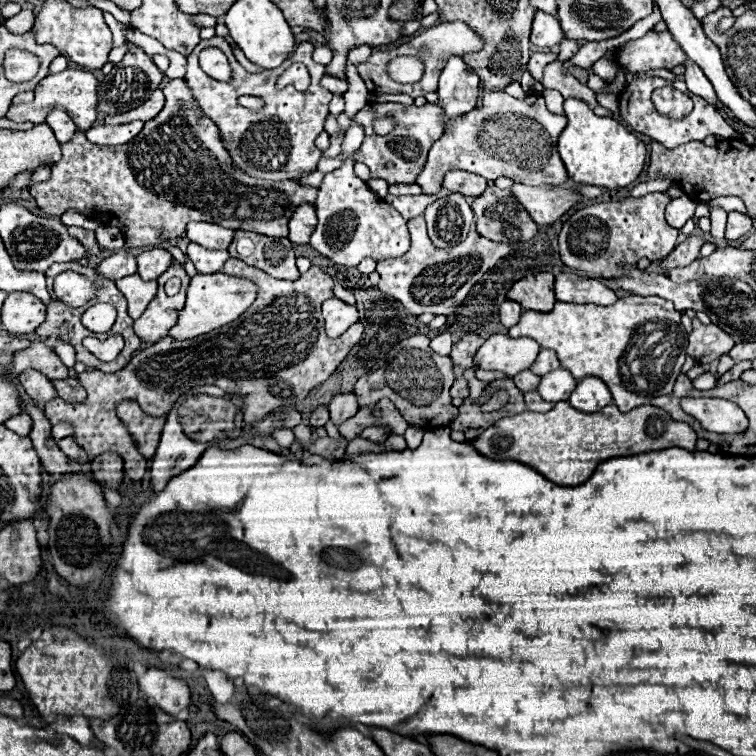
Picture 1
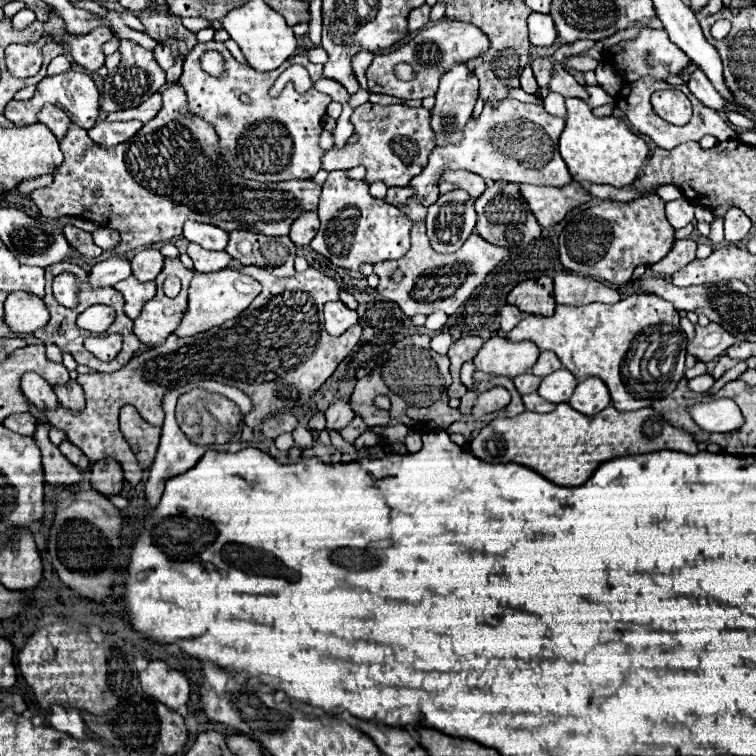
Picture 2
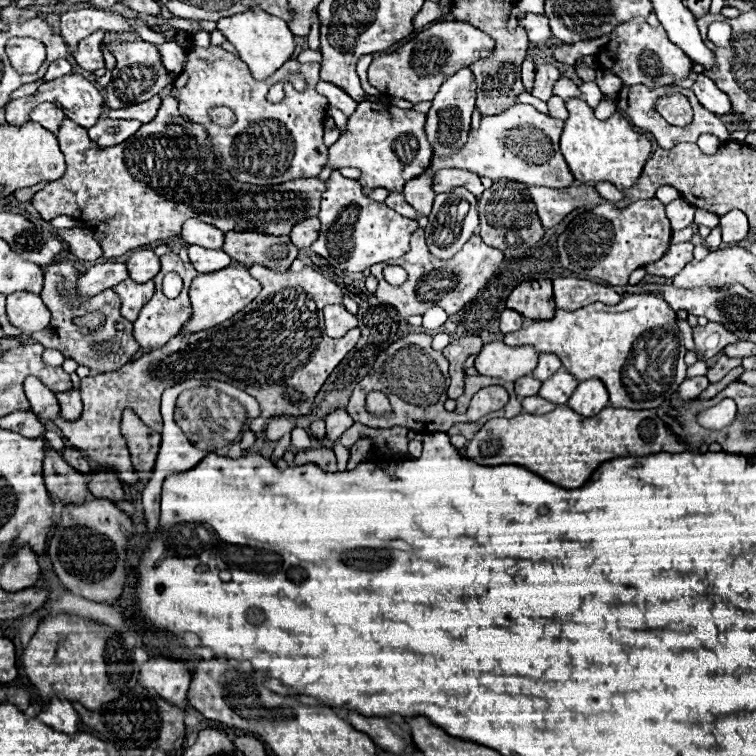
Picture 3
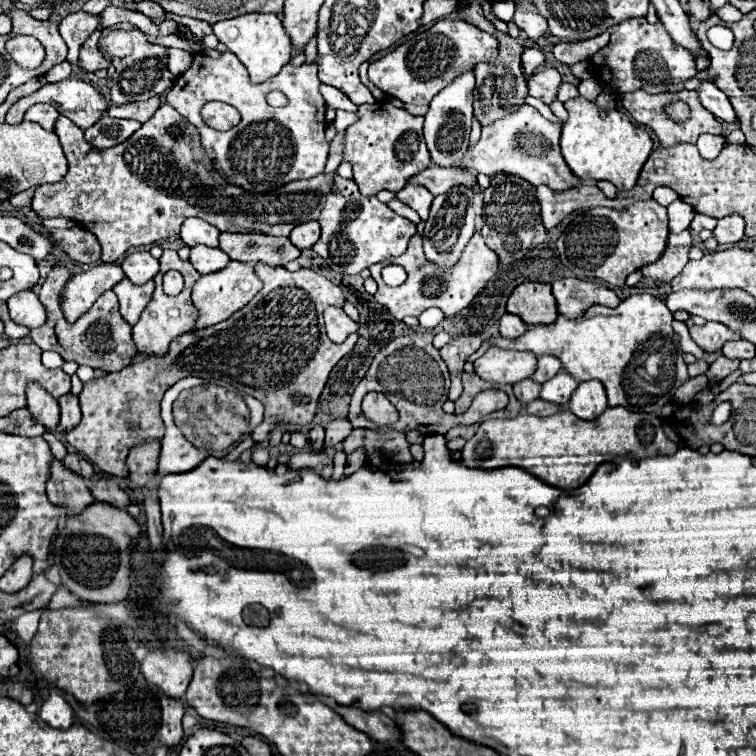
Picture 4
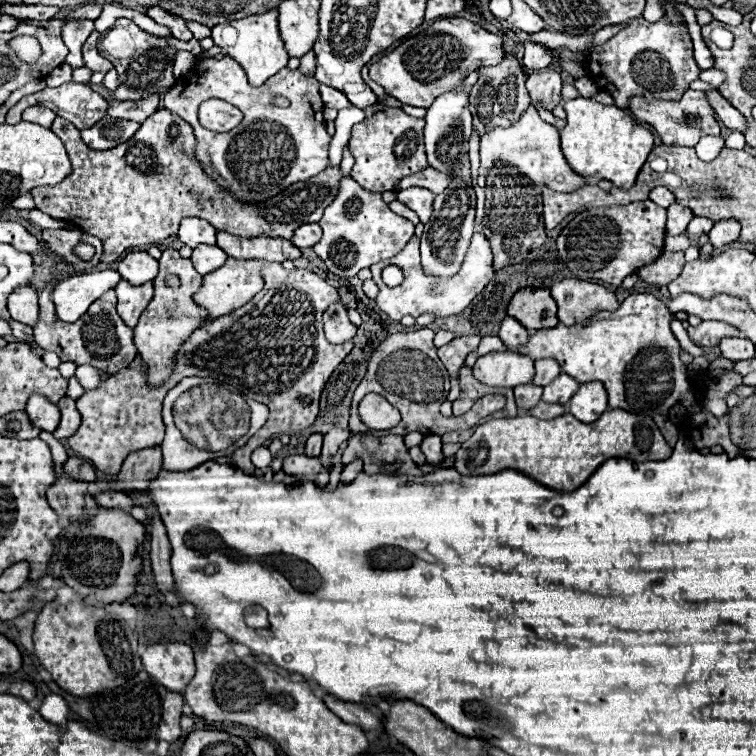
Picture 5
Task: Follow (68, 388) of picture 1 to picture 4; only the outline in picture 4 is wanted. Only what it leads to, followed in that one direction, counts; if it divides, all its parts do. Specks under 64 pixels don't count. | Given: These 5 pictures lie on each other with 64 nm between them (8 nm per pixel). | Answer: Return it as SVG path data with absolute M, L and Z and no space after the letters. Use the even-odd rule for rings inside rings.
M72 394L60 396L58 404L62 410L62 418L60 418L60 424L56 426L54 432L64 434L64 432L68 432L68 428L74 428L80 422L80 406L78 406L78 398Z

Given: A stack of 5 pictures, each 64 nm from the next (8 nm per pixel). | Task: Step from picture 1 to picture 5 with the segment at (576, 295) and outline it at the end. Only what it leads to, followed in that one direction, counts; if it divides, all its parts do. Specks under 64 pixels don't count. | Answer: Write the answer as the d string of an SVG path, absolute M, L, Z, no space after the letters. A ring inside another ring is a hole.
M576 278L554 284L550 294L558 304L558 320L568 326L580 324L602 310L614 312L620 306L616 296L604 286Z

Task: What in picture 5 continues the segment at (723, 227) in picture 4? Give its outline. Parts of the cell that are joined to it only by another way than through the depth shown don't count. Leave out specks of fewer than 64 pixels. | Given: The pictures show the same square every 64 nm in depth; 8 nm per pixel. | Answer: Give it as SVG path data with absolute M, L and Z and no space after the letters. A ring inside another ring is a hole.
M724 220L724 222L716 222L714 228L708 232L708 238L712 242L714 248L726 246L730 242L736 242L740 236L740 224L736 220Z

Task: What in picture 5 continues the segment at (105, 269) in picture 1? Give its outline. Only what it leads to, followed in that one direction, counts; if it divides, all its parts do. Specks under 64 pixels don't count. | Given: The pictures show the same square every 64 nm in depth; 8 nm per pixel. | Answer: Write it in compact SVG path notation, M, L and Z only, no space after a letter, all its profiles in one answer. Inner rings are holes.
M100 270L56 282L52 292L56 314L64 322L76 322L94 300L112 290L120 280L122 278L116 270Z

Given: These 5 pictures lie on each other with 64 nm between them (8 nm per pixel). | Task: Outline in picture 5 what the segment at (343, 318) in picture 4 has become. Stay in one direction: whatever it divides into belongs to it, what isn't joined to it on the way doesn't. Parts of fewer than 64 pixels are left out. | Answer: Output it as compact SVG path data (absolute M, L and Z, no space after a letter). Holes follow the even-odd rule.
M342 302L330 304L322 314L322 322L324 334L332 344L342 344L344 340L352 340L356 336L356 326L348 320L348 312Z

